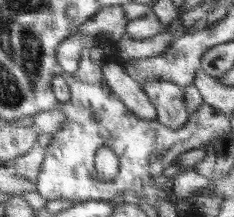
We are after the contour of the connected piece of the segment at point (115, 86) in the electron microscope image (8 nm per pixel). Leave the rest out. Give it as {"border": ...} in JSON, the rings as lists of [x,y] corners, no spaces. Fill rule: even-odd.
{"border":[[[104,62],[102,75],[114,94],[137,117],[144,120],[152,120],[158,117],[160,112],[151,103],[149,97],[145,95],[141,85],[127,74],[123,65],[116,62]]]}

